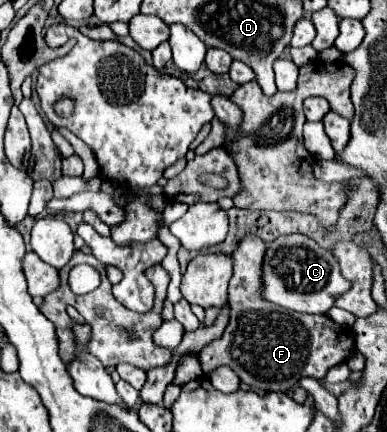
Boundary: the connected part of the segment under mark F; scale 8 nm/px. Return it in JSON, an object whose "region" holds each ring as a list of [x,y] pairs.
{"region":[[[245,234],[233,252],[233,278],[229,282],[229,324],[219,340],[201,350],[203,372],[227,364],[253,390],[289,392],[303,376],[325,378],[327,370],[341,364],[355,352],[351,328],[335,324],[327,316],[295,314],[261,298],[261,262],[265,242]]]}

